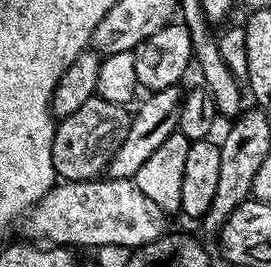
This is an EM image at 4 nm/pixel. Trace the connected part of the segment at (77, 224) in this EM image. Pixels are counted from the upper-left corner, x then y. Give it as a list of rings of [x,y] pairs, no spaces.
[[[135,179],[65,180],[57,183],[23,217],[29,241],[44,246],[73,246],[97,250],[102,246],[124,246],[131,250],[165,235],[166,214],[142,190]]]

